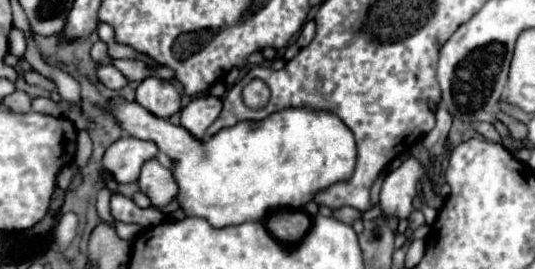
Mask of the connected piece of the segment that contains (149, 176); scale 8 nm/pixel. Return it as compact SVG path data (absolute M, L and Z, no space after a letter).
M151 158L143 164L139 176L139 188L143 194L149 196L155 208L167 206L177 196L177 182L169 168L165 168L157 158Z

